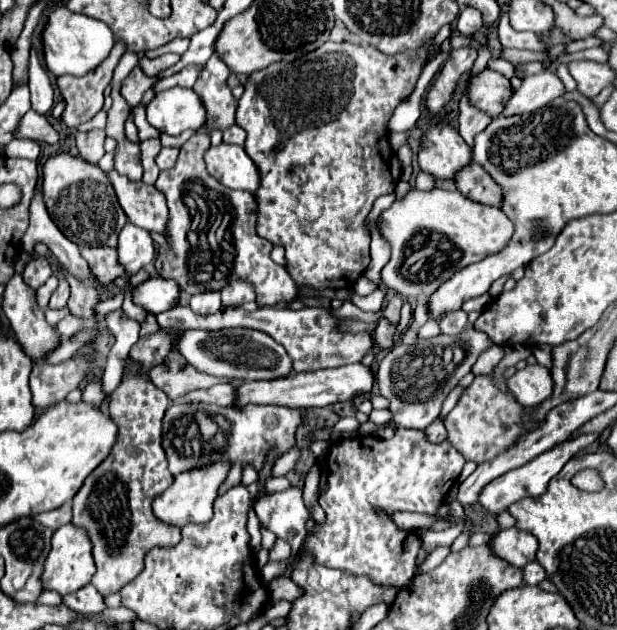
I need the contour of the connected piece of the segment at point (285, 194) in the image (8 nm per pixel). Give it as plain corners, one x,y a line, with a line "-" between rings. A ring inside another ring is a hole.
328,41
324,43
320,49
292,61
292,63
274,63
258,73
252,73
248,77
248,81
244,83
244,95
238,99
238,109
236,109
236,123
246,129
248,137
246,137
246,153
248,157
254,161
254,165
258,167
260,173
260,187
254,193
254,199
258,203
258,221
256,221
256,233
264,239
268,239
272,245
280,245
286,251
286,259
288,259
288,273
292,275
292,279
298,285
310,285
310,287
330,287
330,289
348,289
354,287
356,279
366,271
368,263
370,263
370,239
368,239
368,231
366,231
366,217
372,211
374,201
380,195
392,193
402,167
400,161
396,157
396,153
392,151
390,143
388,143
388,119
392,117
394,109
406,101
414,89
416,89
416,81
424,69
424,65
430,61
430,47
434,45
434,41
426,41
426,45
422,45
422,49
416,51
406,51
406,53
398,53
398,55
384,55
378,53
378,49
370,47
370,45
356,45
350,41
342,41
342,43
334,43

